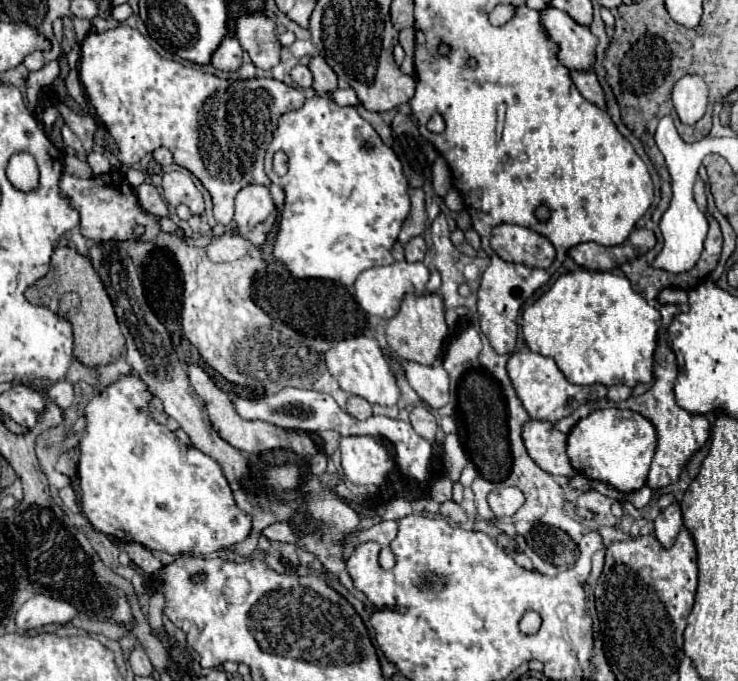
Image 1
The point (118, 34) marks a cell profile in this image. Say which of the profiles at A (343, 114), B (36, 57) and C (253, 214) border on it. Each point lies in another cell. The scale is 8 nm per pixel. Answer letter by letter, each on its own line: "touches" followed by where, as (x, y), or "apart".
A: touches (273, 134)
B: apart
C: touches (240, 189)

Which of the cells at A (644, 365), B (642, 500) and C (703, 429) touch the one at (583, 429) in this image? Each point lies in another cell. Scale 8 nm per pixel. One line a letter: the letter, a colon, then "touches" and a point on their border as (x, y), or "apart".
A: apart
B: touches (636, 489)
C: touches (633, 411)

